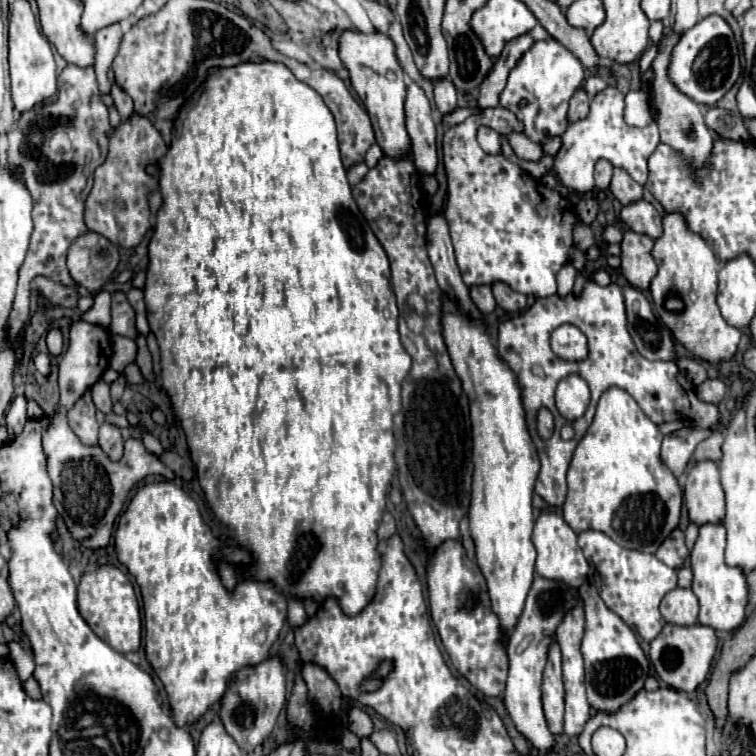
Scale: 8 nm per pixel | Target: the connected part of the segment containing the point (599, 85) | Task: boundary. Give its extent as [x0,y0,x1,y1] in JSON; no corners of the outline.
[584,74,606,98]

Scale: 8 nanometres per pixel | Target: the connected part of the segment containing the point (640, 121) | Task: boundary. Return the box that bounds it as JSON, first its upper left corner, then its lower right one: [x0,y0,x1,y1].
[624,90,654,126]

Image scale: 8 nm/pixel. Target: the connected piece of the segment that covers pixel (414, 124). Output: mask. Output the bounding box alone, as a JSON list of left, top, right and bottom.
[404,82,438,174]

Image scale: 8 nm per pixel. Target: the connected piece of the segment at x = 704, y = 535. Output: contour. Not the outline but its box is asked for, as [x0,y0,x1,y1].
[690,522,748,630]

